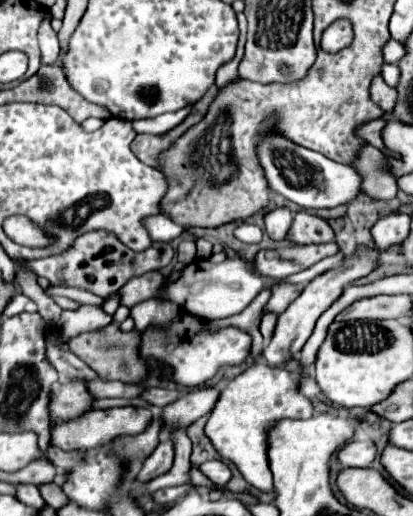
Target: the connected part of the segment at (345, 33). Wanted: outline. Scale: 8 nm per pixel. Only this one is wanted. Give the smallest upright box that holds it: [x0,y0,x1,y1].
[322,19,353,52]

